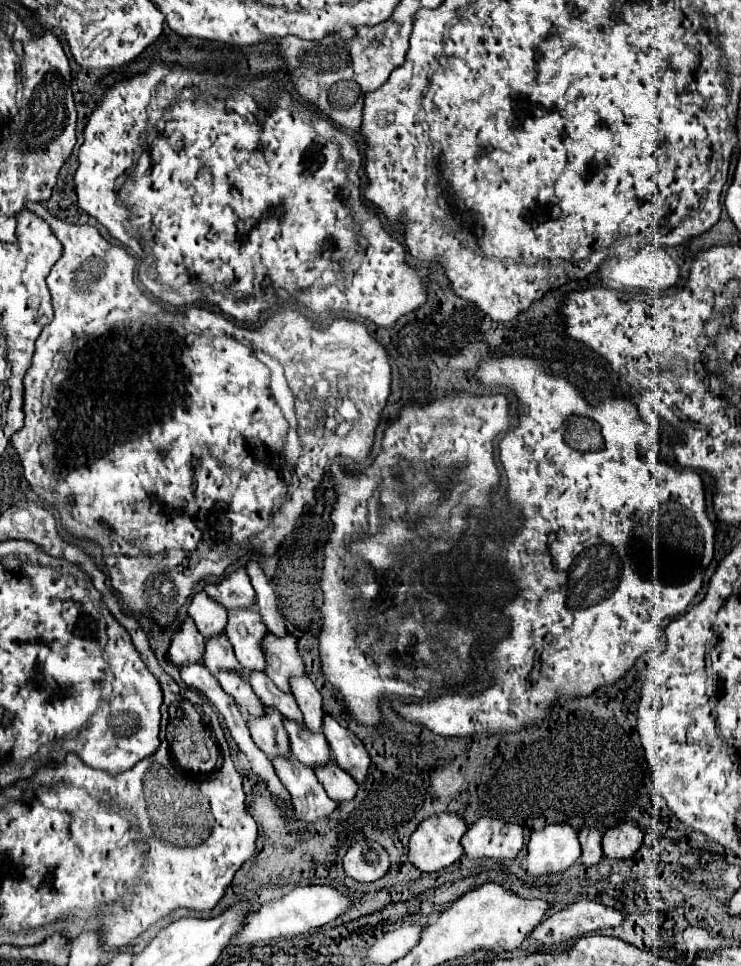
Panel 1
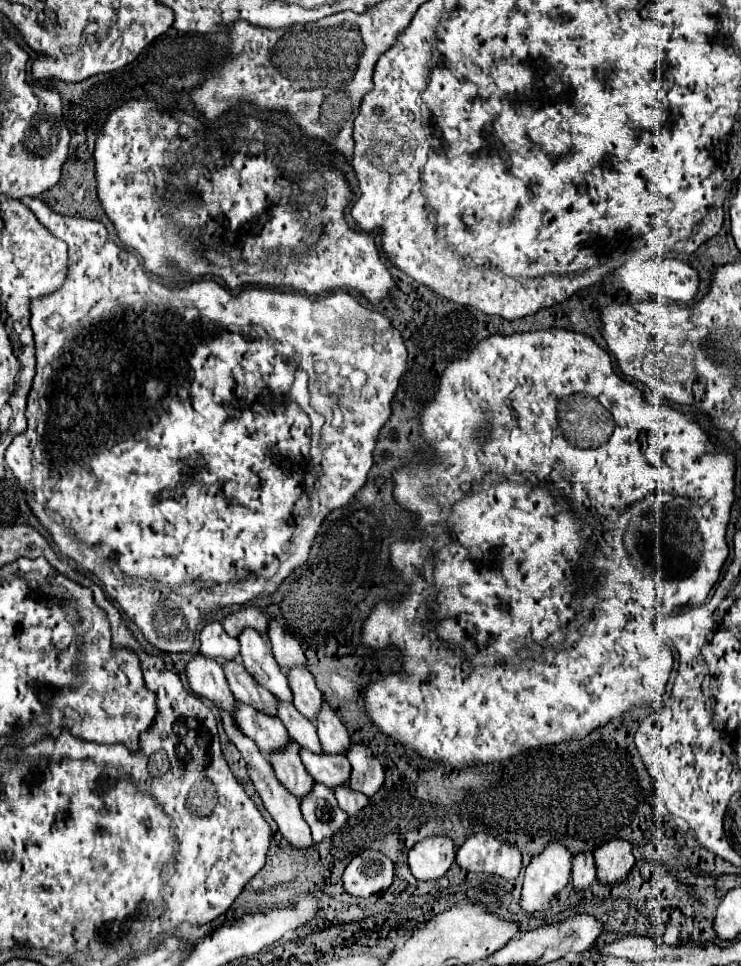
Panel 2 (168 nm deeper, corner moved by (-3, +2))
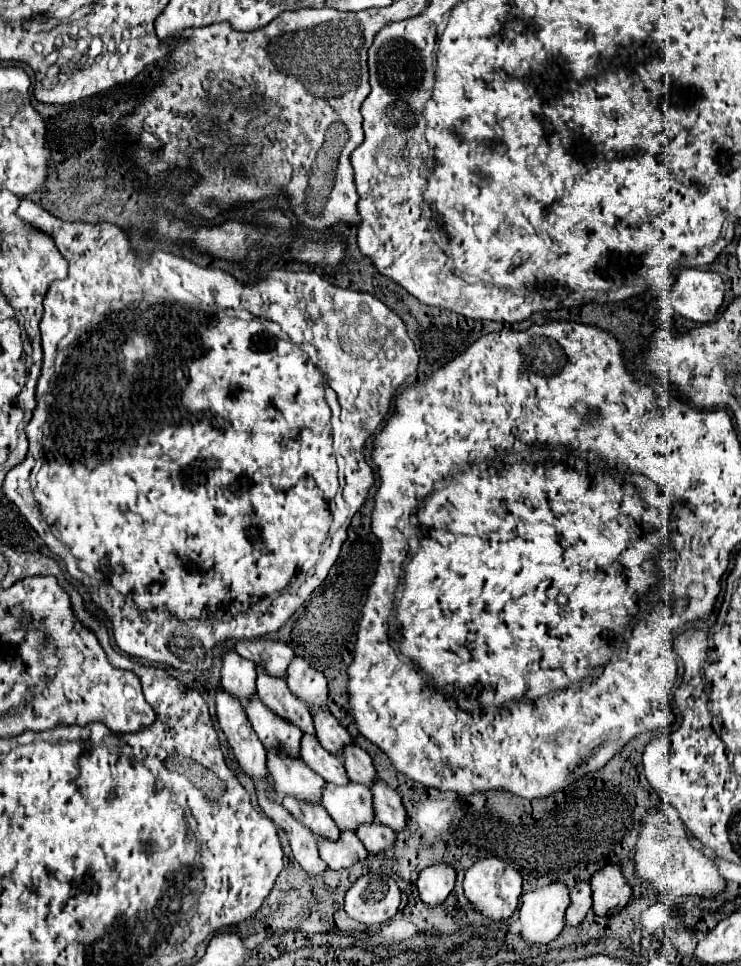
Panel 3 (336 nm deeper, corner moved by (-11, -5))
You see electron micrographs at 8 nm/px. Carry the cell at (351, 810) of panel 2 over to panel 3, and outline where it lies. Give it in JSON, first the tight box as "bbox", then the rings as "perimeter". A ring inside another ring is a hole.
{"bbox":[356,822,396,854],"perimeter":[[[370,822],[368,826],[360,826],[360,830],[356,830],[358,838],[362,840],[362,844],[366,846],[366,850],[370,854],[378,854],[382,852],[384,848],[392,846],[394,840],[396,840],[396,834],[394,830],[388,830],[388,826],[380,824],[380,822]]]}

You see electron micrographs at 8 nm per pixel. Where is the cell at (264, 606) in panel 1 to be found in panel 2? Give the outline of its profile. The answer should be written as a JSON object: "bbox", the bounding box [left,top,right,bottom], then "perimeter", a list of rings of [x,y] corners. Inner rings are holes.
{"bbox":[268,619,306,673],"perimeter":[[[270,619],[268,639],[272,645],[272,653],[276,657],[276,663],[282,667],[284,673],[288,673],[292,667],[306,665],[306,655],[304,655],[300,643],[296,643],[296,639],[284,627],[280,627],[280,623],[276,623],[276,619]]]}

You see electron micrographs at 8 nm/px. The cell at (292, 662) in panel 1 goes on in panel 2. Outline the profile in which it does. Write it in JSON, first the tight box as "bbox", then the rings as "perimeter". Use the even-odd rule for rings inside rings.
{"bbox":[288,667,322,721],"perimeter":[[[296,667],[288,673],[288,683],[294,693],[294,707],[310,721],[316,721],[322,709],[322,693],[318,691],[308,667]]]}

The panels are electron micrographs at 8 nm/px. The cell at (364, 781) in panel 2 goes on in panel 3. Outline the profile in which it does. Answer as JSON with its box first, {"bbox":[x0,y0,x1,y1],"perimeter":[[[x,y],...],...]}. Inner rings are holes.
{"bbox":[370,778,406,832],"perimeter":[[[376,778],[370,786],[372,790],[372,802],[376,808],[376,820],[390,826],[394,832],[400,832],[404,828],[406,810],[402,806],[402,798],[396,790],[392,790],[384,780]]]}

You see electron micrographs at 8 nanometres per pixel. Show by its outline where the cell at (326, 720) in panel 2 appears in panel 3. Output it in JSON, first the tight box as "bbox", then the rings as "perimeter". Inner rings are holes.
{"bbox":[342,744,376,786],"perimeter":[[[356,744],[344,746],[342,760],[344,760],[344,768],[348,772],[348,778],[352,782],[362,782],[362,784],[370,786],[372,780],[376,778],[376,770],[372,766],[372,758],[362,748],[358,748]]]}

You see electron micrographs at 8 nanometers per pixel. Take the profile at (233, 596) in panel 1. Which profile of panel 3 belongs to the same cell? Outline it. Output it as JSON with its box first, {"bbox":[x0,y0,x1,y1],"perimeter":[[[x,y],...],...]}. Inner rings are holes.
{"bbox":[234,638,294,676],"perimeter":[[[254,638],[254,640],[240,640],[236,642],[234,650],[252,662],[260,662],[266,666],[266,670],[274,676],[284,676],[290,660],[294,658],[294,652],[280,640],[270,638]]]}

